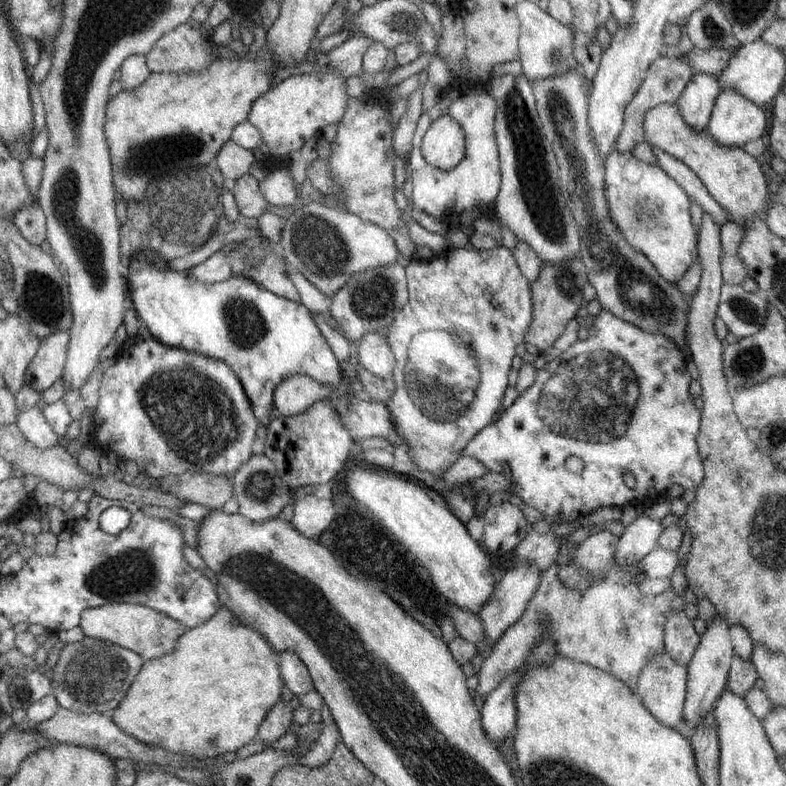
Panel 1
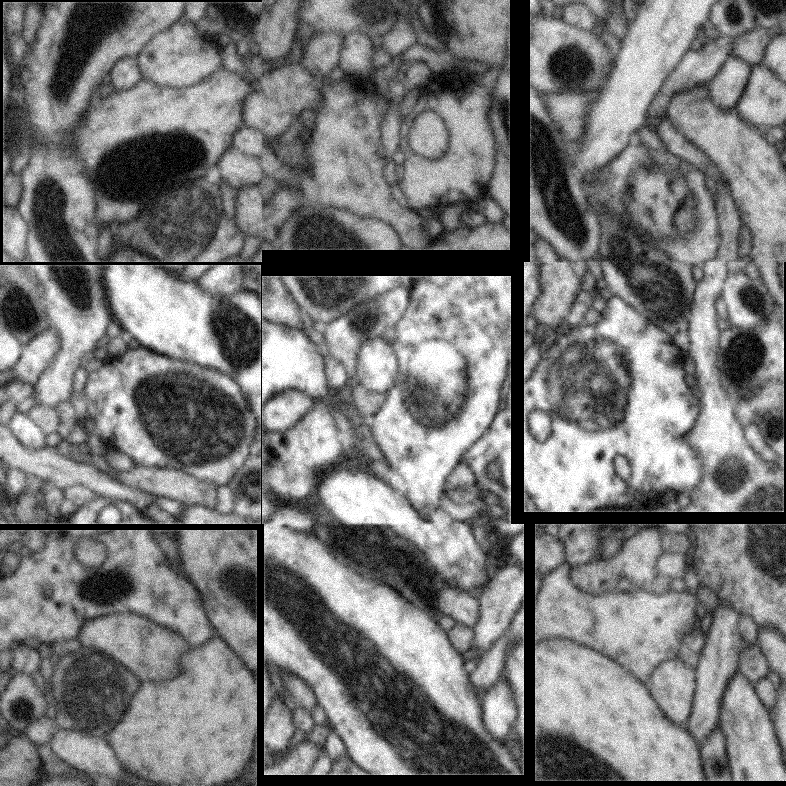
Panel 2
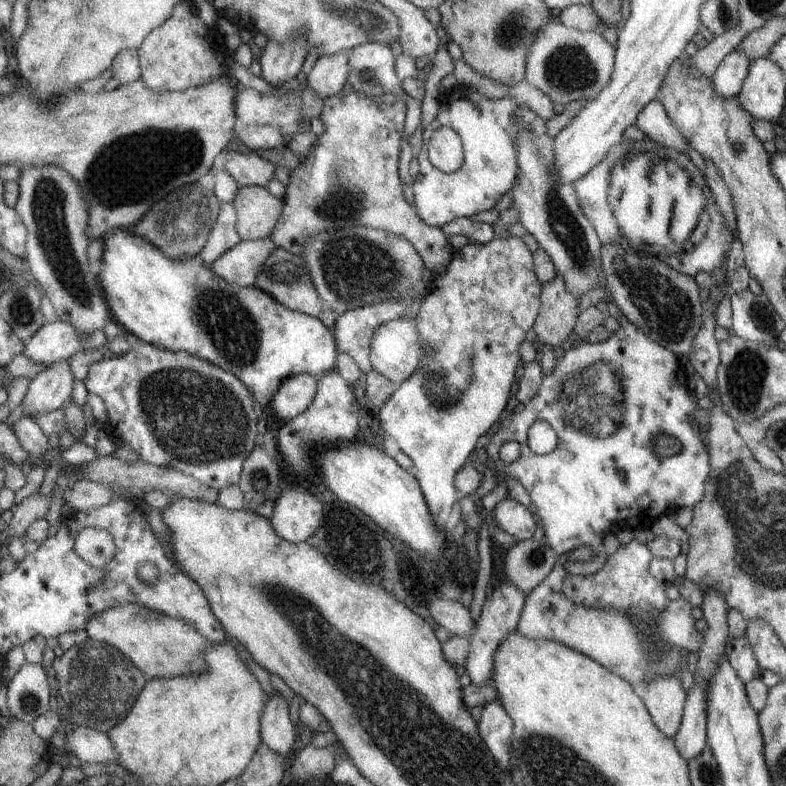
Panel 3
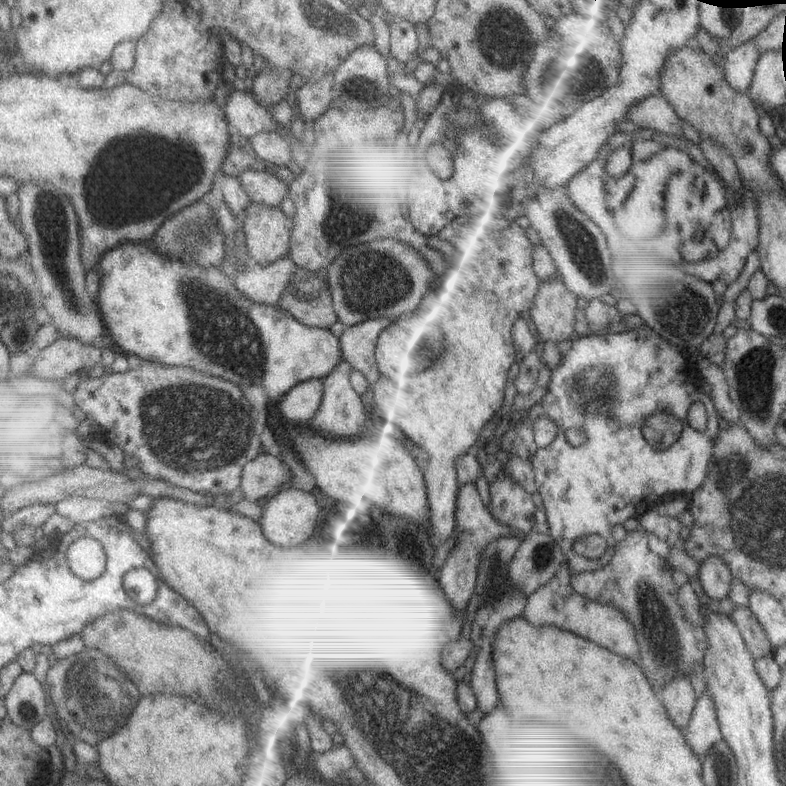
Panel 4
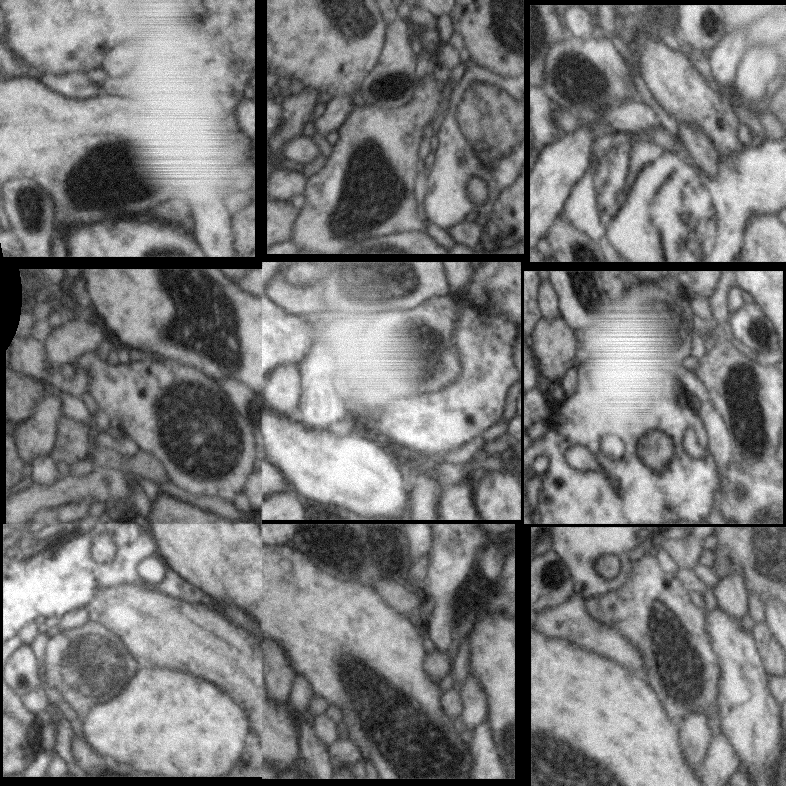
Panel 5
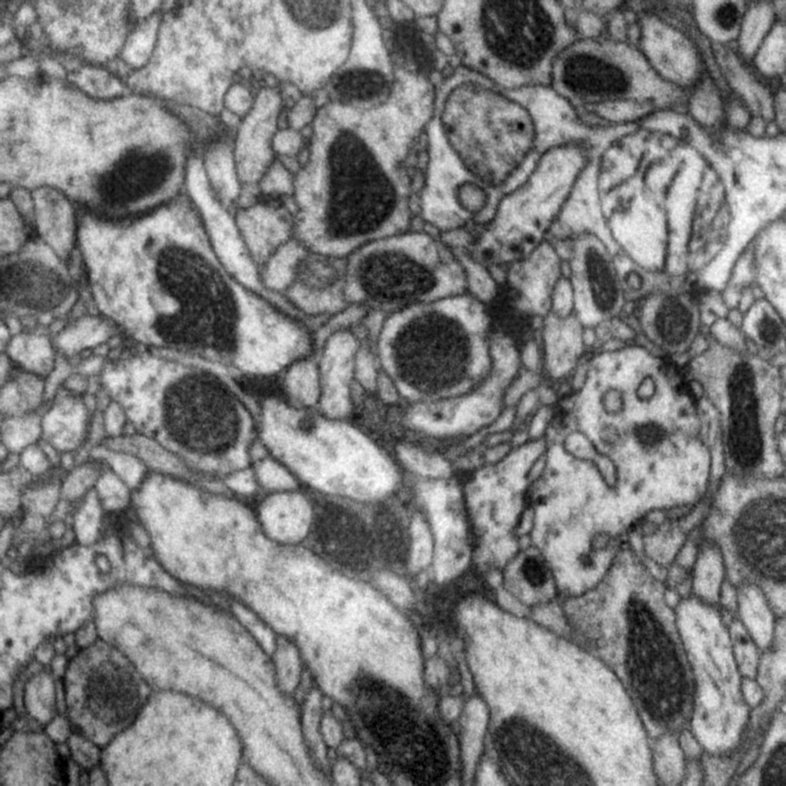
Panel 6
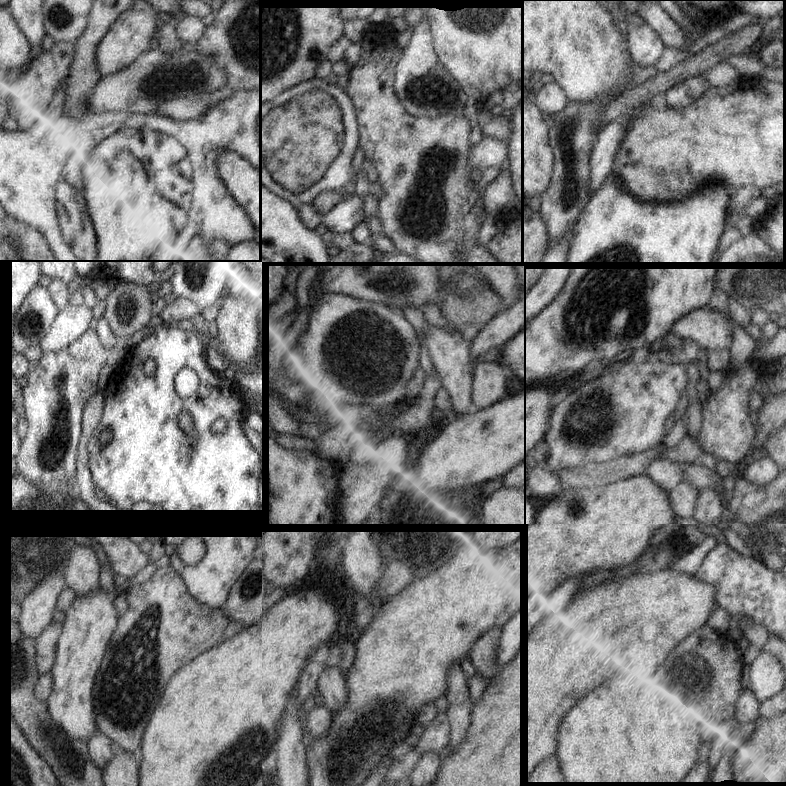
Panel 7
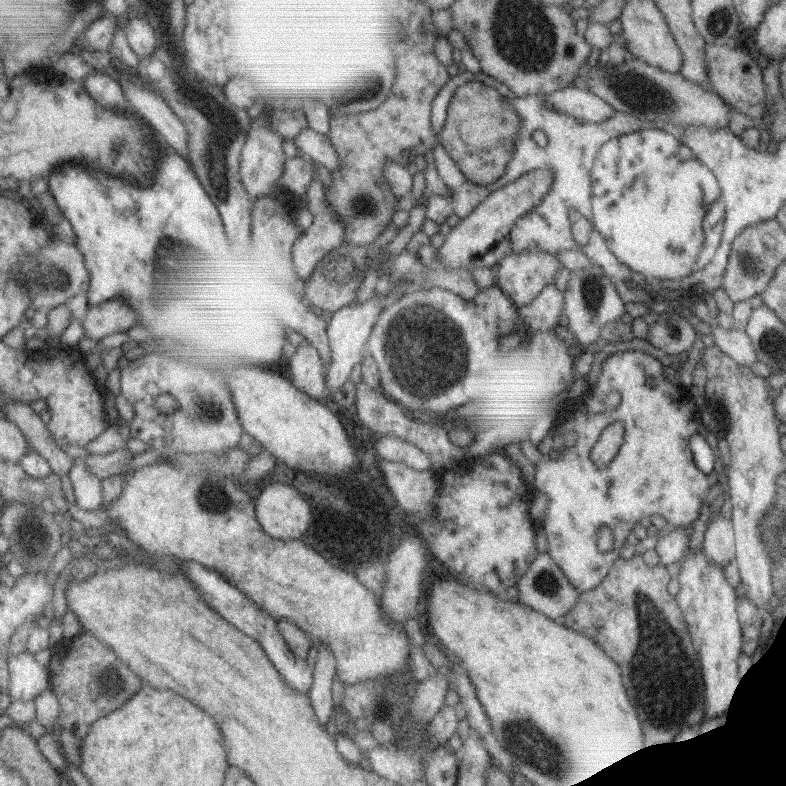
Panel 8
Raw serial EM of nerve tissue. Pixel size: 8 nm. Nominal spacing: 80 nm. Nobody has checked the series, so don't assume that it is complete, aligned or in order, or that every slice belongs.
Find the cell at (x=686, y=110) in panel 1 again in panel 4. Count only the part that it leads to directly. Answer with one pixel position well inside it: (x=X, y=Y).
(x=739, y=63)

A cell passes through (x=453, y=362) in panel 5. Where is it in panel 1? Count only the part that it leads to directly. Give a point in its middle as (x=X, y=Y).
(x=374, y=354)

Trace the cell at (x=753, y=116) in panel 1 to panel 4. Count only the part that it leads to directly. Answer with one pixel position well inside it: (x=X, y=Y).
(x=773, y=76)

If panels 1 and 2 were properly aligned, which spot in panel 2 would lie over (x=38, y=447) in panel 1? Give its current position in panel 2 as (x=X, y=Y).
(x=27, y=443)

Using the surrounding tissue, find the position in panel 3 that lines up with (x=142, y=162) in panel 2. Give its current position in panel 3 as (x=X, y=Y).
(x=139, y=160)

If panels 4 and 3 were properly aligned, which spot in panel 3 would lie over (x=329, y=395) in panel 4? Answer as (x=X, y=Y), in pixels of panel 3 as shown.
(x=321, y=388)

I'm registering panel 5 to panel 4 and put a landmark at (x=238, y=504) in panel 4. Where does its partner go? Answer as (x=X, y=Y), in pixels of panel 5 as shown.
(x=241, y=518)

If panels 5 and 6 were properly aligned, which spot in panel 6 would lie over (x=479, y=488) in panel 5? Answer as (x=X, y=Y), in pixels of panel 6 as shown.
(x=476, y=487)

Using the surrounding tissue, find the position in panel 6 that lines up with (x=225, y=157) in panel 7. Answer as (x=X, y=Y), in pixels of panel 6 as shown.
(x=562, y=160)

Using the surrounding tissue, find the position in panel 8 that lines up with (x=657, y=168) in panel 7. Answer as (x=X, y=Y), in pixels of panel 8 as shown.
(x=132, y=163)

